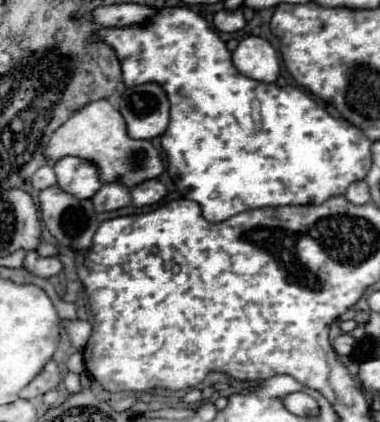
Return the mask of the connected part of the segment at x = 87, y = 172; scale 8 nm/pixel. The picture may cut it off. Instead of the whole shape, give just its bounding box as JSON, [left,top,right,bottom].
[53,157,101,199]

